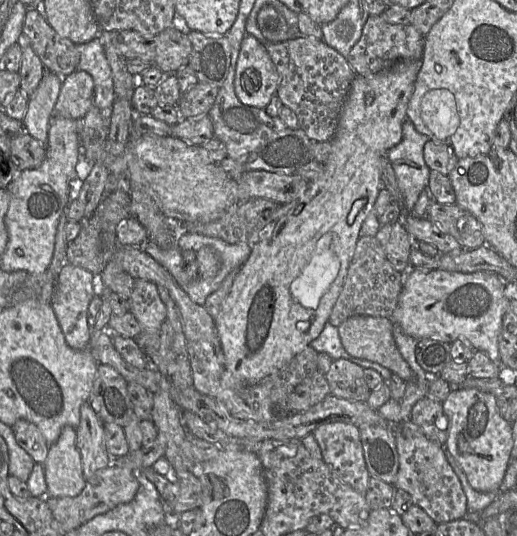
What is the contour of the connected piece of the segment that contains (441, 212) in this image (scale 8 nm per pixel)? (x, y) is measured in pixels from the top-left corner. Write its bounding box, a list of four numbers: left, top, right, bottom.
[427,201,485,250]

